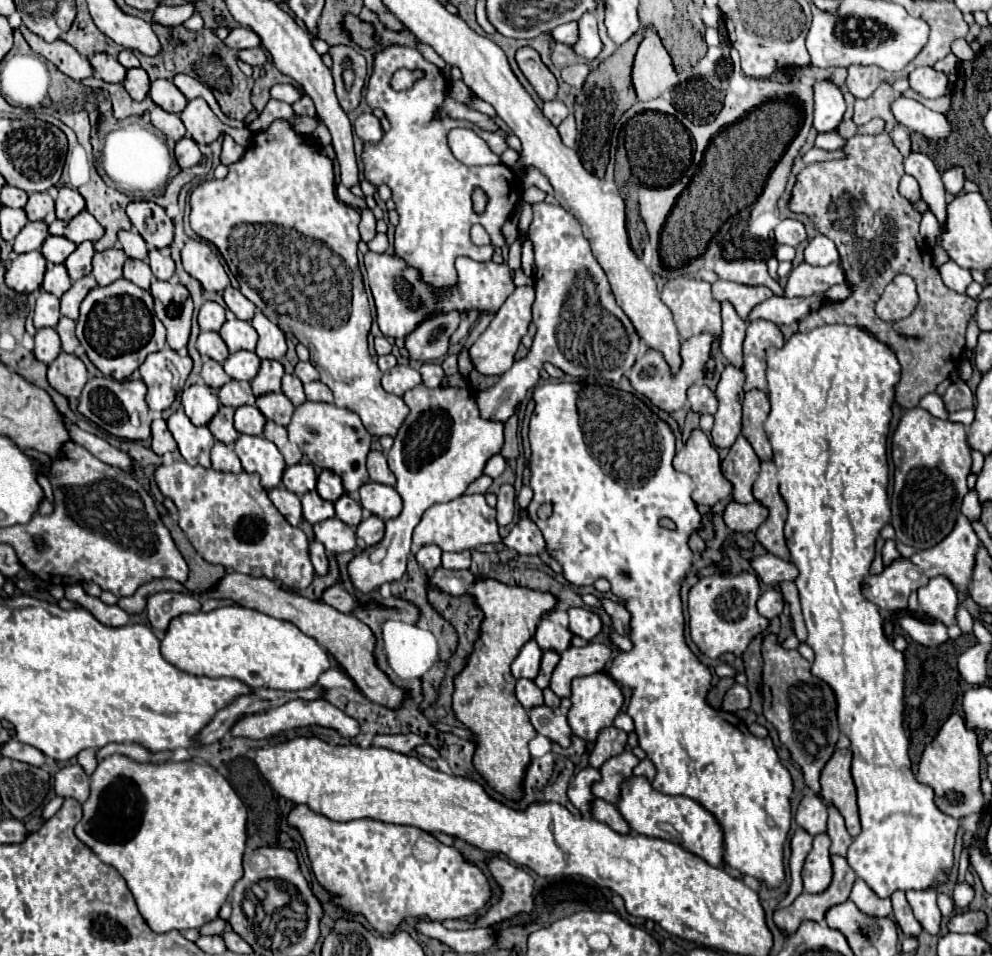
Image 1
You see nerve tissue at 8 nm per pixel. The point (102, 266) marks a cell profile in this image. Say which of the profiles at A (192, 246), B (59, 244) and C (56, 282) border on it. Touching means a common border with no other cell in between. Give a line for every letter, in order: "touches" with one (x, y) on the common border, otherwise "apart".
A: apart
B: apart
C: apart

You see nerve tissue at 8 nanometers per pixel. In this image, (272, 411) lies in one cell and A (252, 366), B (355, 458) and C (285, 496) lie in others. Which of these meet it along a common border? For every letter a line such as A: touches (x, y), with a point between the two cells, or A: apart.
A: apart
B: touches (291, 416)
C: apart

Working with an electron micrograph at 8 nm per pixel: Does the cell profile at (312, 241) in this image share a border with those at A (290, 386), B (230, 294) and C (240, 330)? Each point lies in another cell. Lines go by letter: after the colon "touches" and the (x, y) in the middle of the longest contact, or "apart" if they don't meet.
A: apart
B: touches (248, 298)
C: apart

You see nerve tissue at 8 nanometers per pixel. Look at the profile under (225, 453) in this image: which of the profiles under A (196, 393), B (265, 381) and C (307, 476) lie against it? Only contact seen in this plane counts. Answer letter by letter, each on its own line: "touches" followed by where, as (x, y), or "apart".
A: apart
B: apart
C: apart

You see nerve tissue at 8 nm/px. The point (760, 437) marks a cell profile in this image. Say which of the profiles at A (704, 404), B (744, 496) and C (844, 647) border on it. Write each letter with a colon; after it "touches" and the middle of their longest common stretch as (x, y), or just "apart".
A: apart
B: touches (751, 447)
C: touches (764, 428)

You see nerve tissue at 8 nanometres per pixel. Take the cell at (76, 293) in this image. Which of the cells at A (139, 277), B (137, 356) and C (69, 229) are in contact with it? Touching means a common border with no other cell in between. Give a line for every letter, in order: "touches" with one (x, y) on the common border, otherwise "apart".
A: apart
B: touches (81, 302)
C: apart

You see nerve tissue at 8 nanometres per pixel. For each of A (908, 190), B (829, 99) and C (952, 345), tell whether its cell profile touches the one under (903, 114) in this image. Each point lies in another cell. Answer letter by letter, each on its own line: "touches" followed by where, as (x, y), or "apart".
A: apart
B: apart
C: touches (891, 111)

